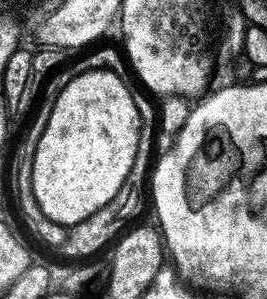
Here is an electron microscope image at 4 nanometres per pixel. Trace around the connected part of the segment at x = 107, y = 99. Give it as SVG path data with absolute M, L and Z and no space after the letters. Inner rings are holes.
M104 68L79 70L79 73L56 94L55 101L50 101L49 107L51 113L49 114L49 122L46 123L44 134L42 134L40 142L37 143L37 150L35 155L33 155L32 174L29 181L30 190L36 199L37 205L41 208L41 213L45 214L46 218L52 219L53 222L66 226L84 222L85 218L89 218L91 214L96 214L97 211L101 210L117 194L117 190L121 189L122 183L128 177L129 170L133 167L133 158L137 158L137 138L141 130L141 118L137 114L137 106L133 103L132 85L130 83L126 84L127 82L124 77L113 74Z

